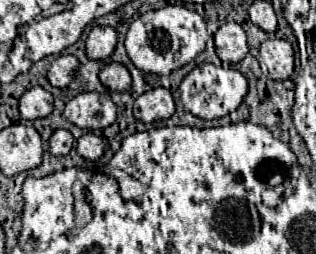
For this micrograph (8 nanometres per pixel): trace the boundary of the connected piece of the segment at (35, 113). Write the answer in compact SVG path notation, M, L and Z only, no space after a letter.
M41 86L29 88L19 100L19 112L25 120L45 118L51 114L51 110L53 110L53 96Z

